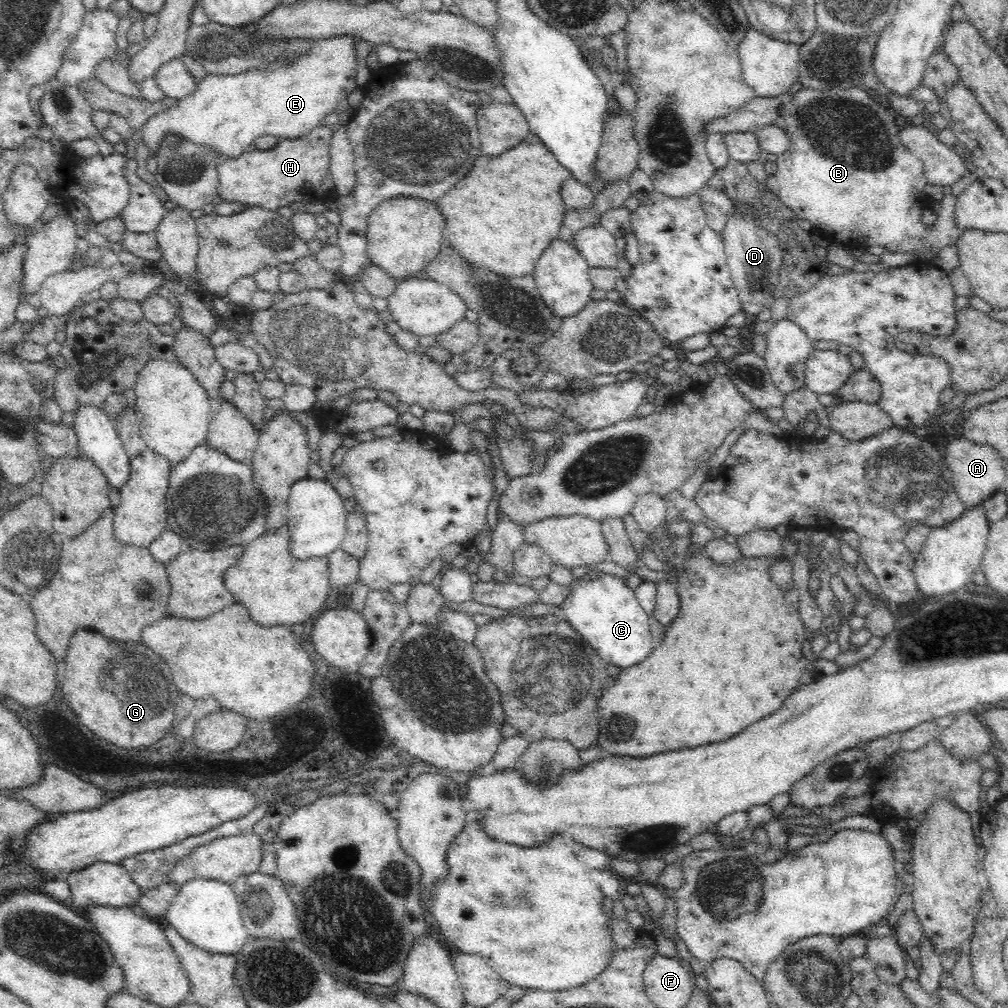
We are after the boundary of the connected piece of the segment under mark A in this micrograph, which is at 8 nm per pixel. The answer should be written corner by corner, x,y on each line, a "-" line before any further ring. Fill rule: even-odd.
962,436
946,446
946,464
952,471
955,491
966,509
983,504
991,494
1002,488
1006,478
1007,463
992,446
972,442

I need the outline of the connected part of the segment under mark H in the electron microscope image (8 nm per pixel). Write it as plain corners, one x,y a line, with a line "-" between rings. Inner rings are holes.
322,122
316,125
307,135
297,139
278,139
277,143
265,151
250,150
236,158
224,159
217,164
219,176
218,195
224,201
238,201
247,207
260,205
267,209
277,210
290,206
293,202
324,202
329,200
335,184
330,174
330,142
335,130
334,123

